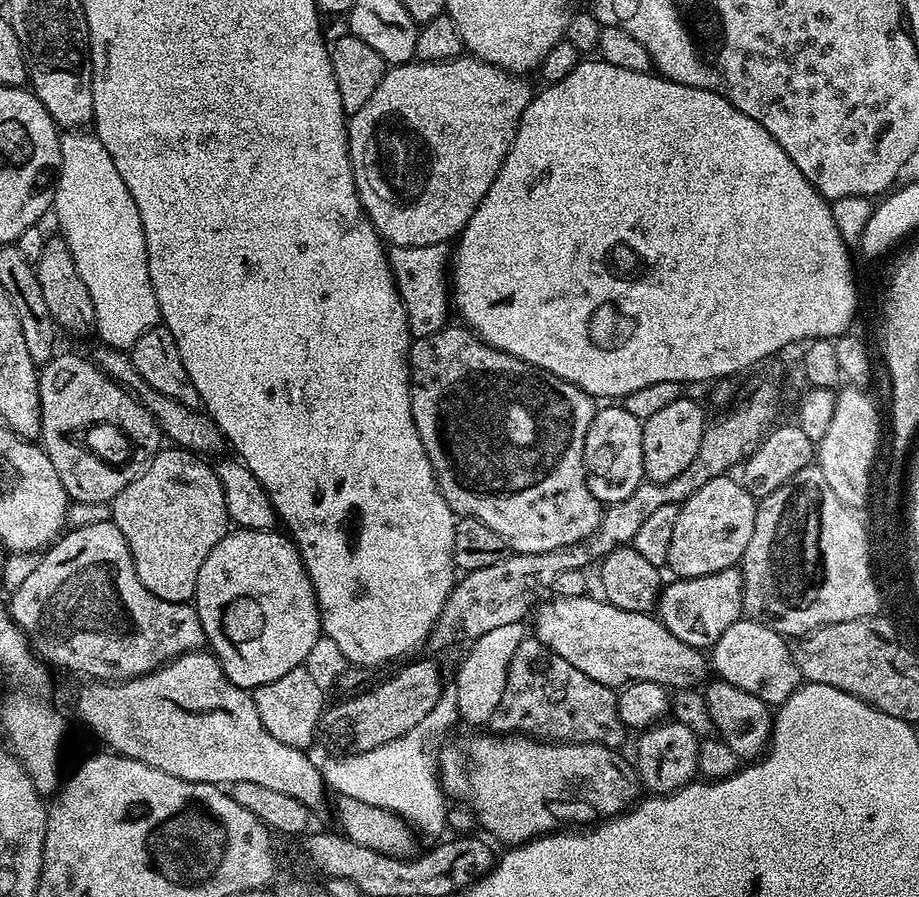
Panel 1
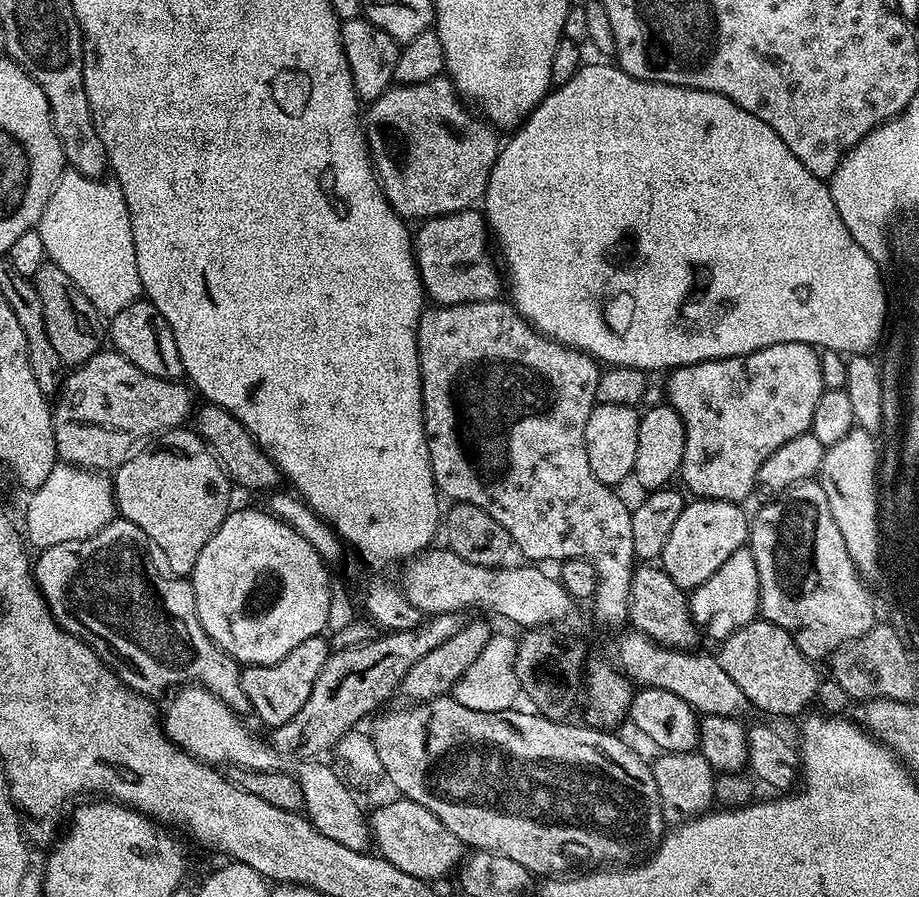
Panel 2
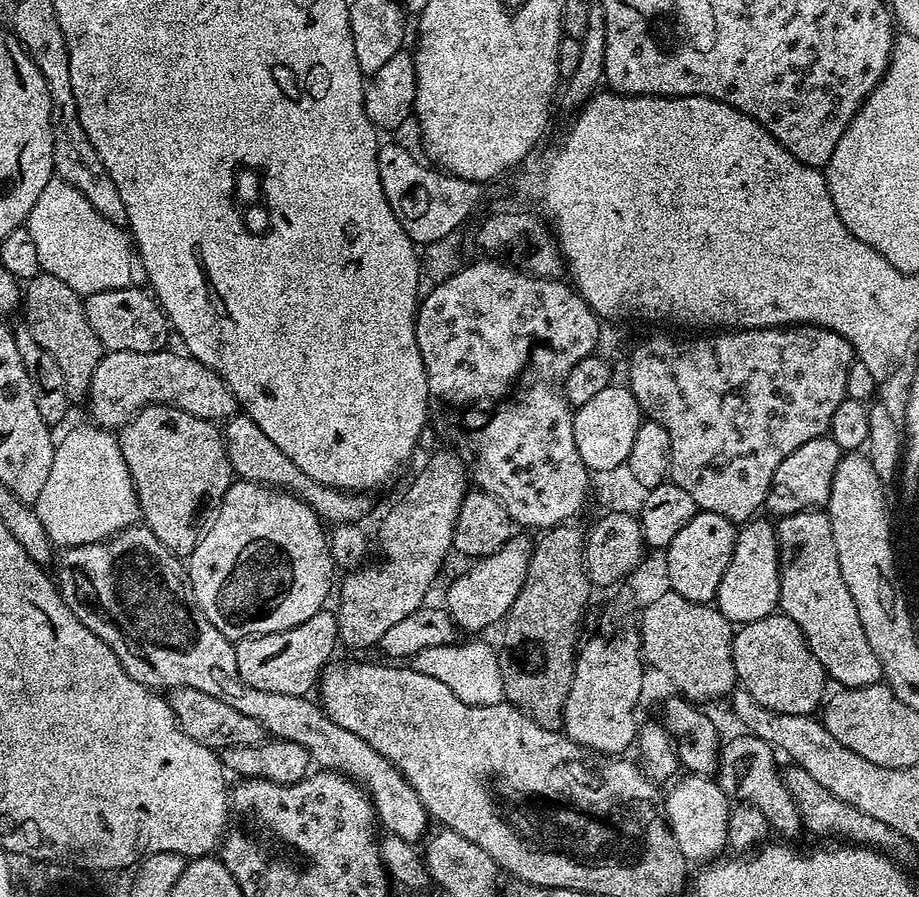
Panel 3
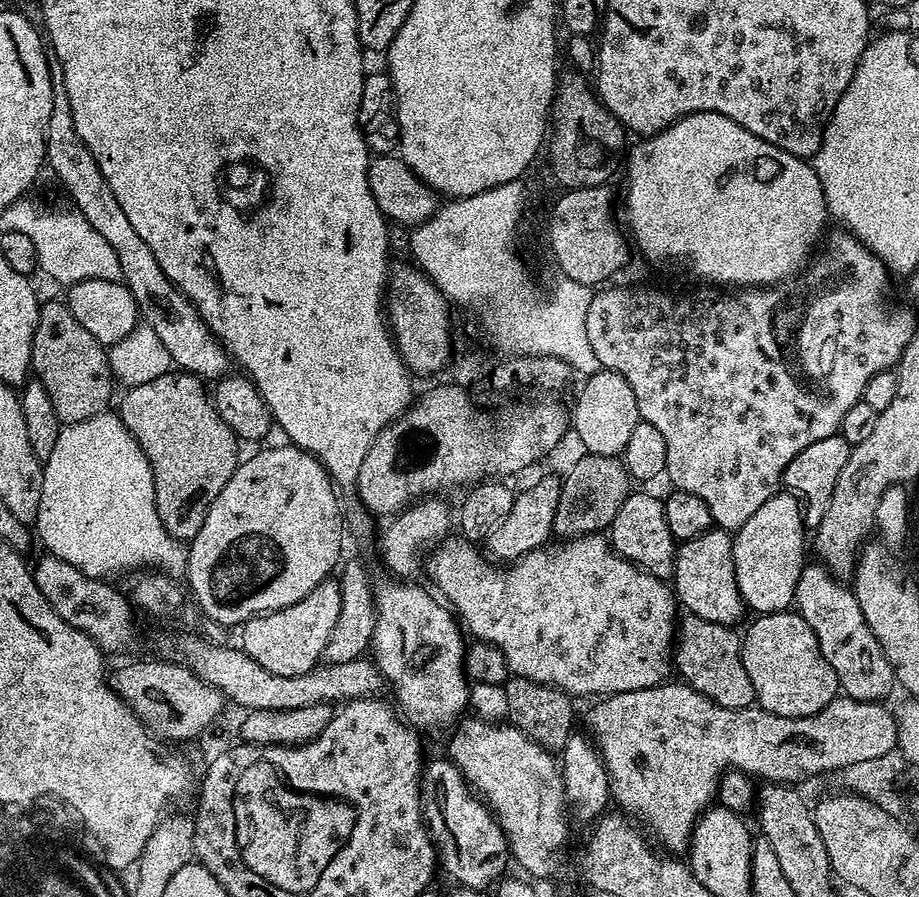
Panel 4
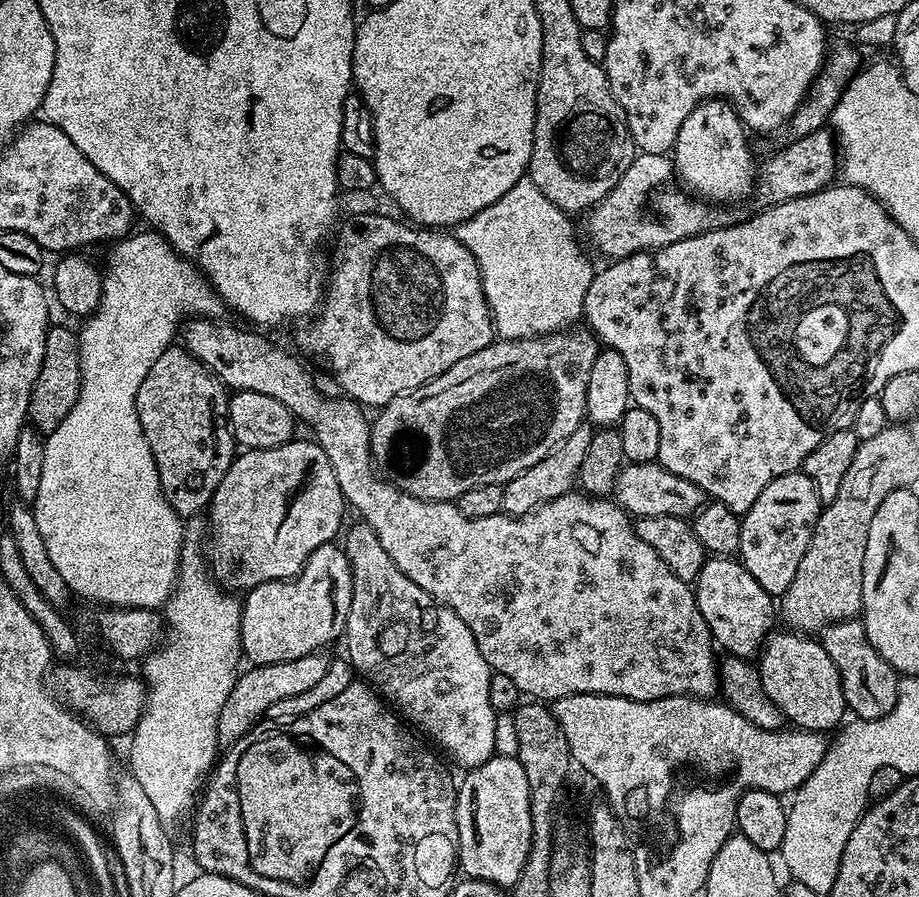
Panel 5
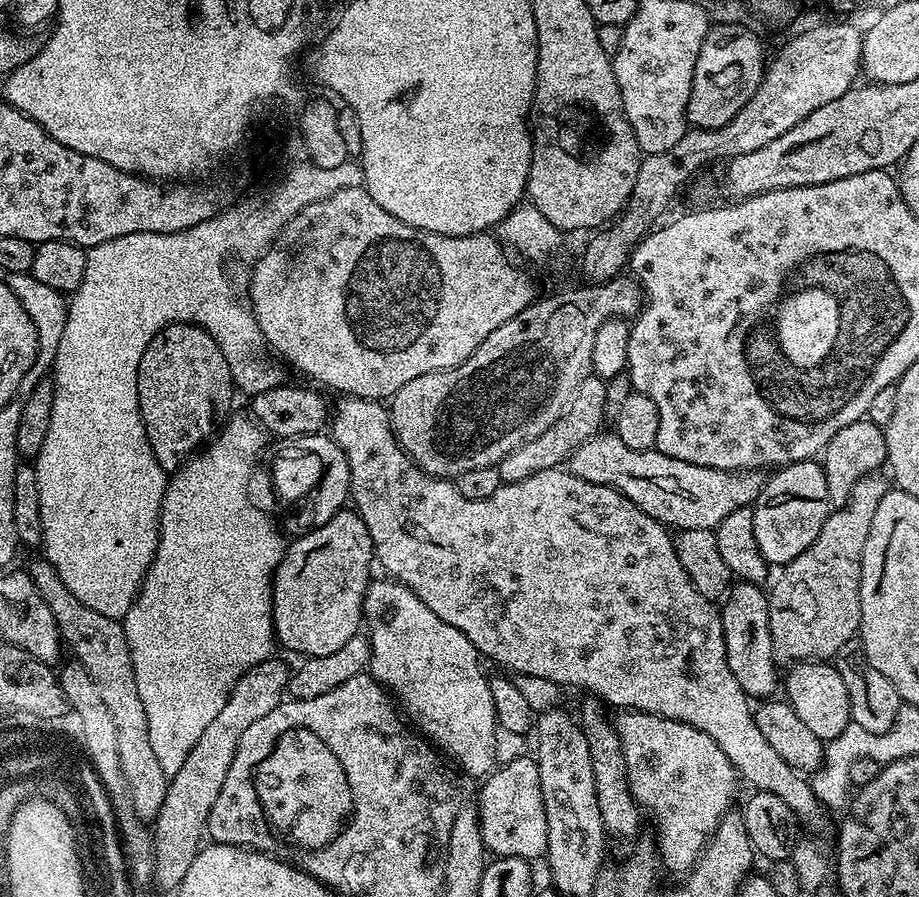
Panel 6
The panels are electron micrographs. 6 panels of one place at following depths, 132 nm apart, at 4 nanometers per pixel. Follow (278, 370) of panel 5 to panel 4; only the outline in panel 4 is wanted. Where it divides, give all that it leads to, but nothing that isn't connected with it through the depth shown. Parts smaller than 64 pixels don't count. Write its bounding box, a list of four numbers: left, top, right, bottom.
[44,62,678,698]

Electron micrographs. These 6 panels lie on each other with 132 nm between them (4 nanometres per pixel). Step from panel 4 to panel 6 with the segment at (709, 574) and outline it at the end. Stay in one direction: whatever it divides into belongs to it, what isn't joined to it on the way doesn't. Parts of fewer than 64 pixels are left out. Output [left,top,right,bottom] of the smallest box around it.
[719,583,778,698]

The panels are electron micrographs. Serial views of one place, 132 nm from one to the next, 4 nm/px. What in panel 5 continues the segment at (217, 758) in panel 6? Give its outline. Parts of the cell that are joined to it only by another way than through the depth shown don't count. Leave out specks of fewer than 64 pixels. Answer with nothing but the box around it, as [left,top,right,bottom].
[216,651,330,746]

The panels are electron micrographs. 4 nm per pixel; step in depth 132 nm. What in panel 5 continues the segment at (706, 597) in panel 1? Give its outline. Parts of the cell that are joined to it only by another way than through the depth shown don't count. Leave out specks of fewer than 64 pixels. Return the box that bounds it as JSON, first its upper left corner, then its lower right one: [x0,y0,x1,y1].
[740,470,822,598]

